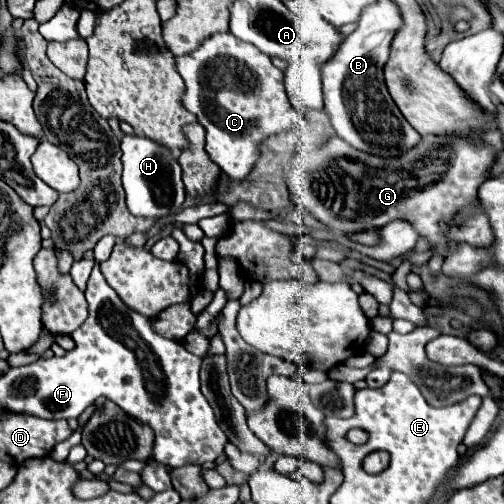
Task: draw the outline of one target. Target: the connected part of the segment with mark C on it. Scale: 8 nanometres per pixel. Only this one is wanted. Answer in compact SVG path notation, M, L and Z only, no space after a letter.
M231 32L209 36L199 48L195 48L195 52L177 56L175 66L185 82L183 106L187 108L187 112L193 112L197 116L197 122L205 128L205 152L231 180L247 178L259 158L259 142L263 138L301 124L299 112L287 98L283 72L271 64L271 58L267 54L263 54L253 44L239 40Z

